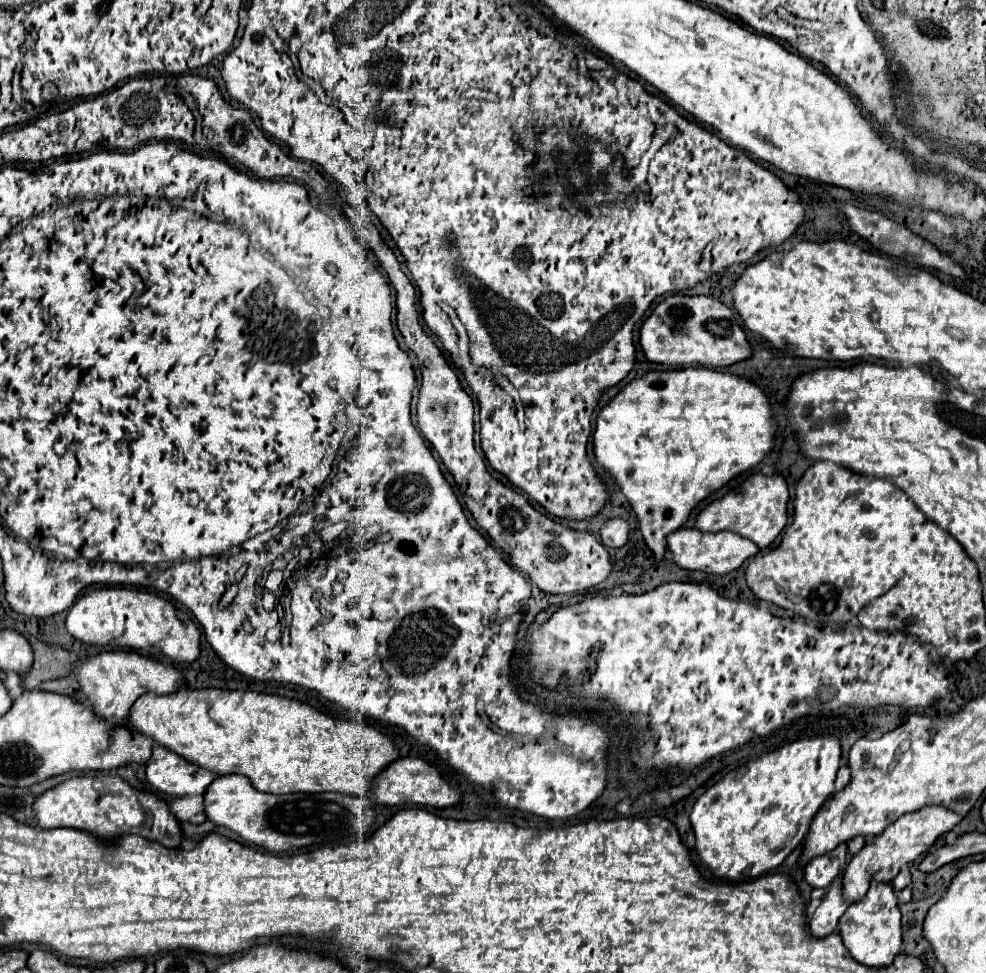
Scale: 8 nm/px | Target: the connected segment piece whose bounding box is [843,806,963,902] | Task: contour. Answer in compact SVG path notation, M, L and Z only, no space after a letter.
M927 806L927 808L919 808L919 812L903 814L895 824L891 824L887 830L883 830L879 836L875 836L871 842L867 842L861 848L861 852L851 858L851 862L847 864L847 870L845 870L845 878L843 878L845 898L849 902L861 900L873 878L879 882L891 882L899 874L903 864L913 862L919 854L927 852L941 834L953 830L961 820L963 820L961 814L957 814L945 806Z

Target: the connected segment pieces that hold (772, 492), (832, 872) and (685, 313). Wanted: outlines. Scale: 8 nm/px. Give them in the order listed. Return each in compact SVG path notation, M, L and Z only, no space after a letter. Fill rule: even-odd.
M753 474L749 476L739 492L731 492L719 500L713 500L709 506L701 510L697 516L697 528L703 532L719 532L731 530L749 540L753 540L759 548L767 548L787 526L787 504L789 504L789 488L781 474Z
M839 844L835 850L809 860L809 864L805 866L805 880L813 888L829 888L831 880L835 880L835 876L845 864L847 864L847 846Z
M667 296L639 330L639 342L649 362L667 366L701 364L725 368L751 356L751 346L735 314L711 296Z

